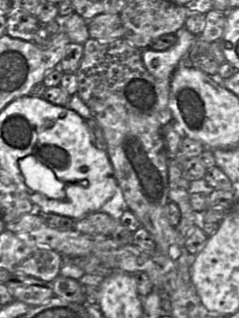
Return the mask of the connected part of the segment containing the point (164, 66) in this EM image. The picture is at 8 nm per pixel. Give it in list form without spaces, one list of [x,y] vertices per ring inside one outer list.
[[[185,26],[181,27],[175,35],[177,41],[169,49],[155,51],[148,47],[141,52],[144,66],[158,80],[171,79],[173,72],[181,64],[198,37],[188,31]]]

